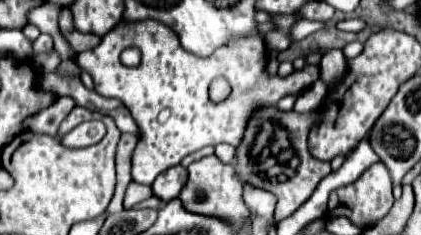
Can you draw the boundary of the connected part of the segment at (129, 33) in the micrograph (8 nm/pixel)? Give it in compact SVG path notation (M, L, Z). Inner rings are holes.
M155 19L115 25L95 49L77 57L77 65L89 71L99 95L119 99L135 121L151 121L151 135L139 135L137 151L133 151L131 177L141 185L151 185L159 173L179 165L185 155L205 145L239 145L245 125L257 109L275 105L285 95L299 95L321 75L319 65L305 65L289 77L269 77L267 49L261 35L233 37L233 41L217 49L217 53L205 59L195 57L183 49L177 33L169 25ZM127 47L137 47L141 51L141 63L137 67L125 67L119 61L121 51ZM213 77L225 77L233 89L227 101L219 105L209 101ZM163 109L168 109L170 116L161 122L158 114Z

